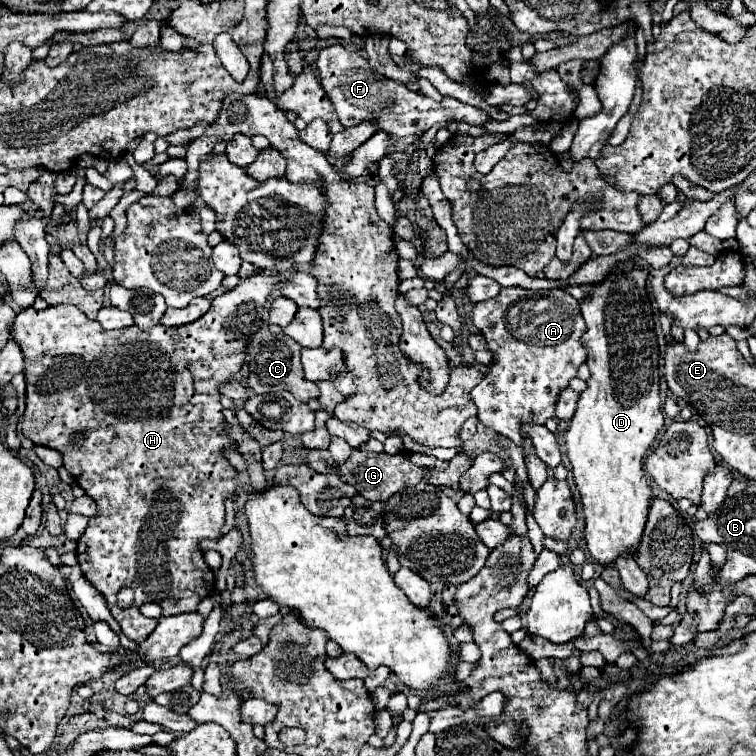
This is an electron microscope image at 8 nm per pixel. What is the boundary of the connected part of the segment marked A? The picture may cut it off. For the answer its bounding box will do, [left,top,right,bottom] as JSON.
[470,288,586,456]

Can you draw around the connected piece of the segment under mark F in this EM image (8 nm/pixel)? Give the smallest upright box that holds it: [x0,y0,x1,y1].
[318,44,490,136]

